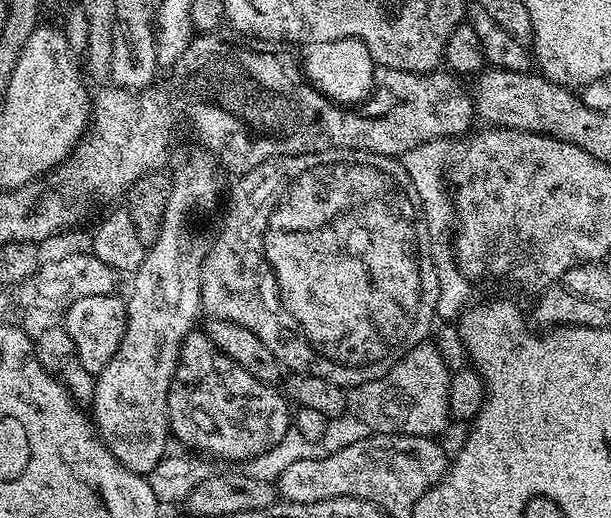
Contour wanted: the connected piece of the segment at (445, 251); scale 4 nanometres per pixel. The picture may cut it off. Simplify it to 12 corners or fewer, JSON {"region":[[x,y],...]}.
{"region":[[445,140],[400,157],[430,235],[439,278],[434,315],[457,321],[472,281],[448,243],[454,201]]}

